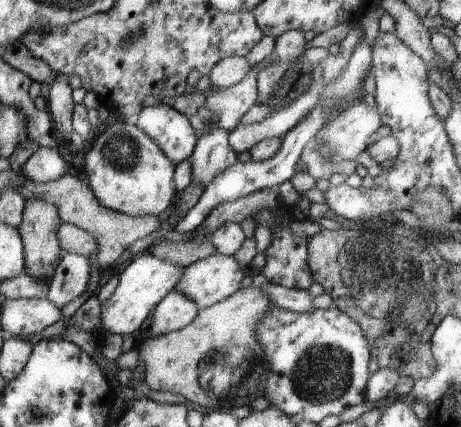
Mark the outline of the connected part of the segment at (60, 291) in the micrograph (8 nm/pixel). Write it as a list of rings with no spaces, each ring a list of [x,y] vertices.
[[[64,253],[44,298],[53,301],[58,308],[64,310],[70,302],[86,292],[91,272],[88,256]]]

